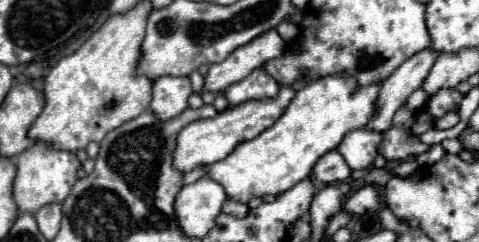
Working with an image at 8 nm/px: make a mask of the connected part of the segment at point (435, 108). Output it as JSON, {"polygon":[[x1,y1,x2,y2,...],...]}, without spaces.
{"polygon":[[441,90,437,96,427,100,425,112,429,112,433,118,441,118,447,110,459,108,459,102,461,102,461,94,457,94,455,90]]}

